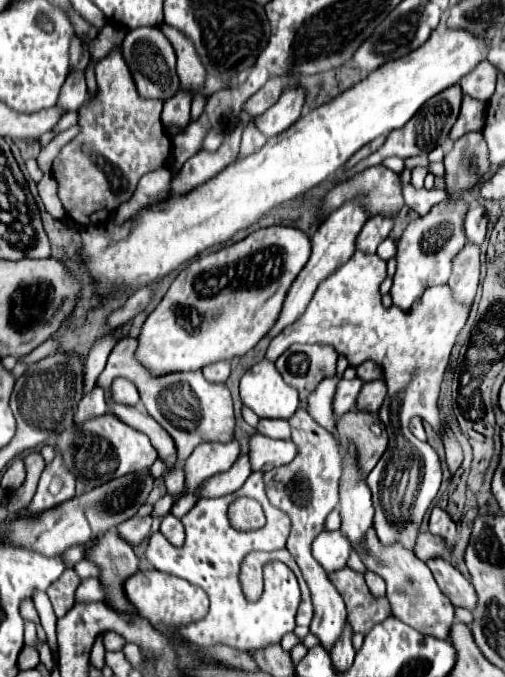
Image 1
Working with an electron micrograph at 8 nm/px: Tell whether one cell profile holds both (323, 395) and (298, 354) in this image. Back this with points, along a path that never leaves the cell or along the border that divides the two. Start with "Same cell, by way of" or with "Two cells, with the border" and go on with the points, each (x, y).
Two cells, with the border (305, 403), (308, 402), (308, 394), (311, 394), (312, 390), (315, 390), (316, 386), (319, 386), (319, 383), (324, 378), (335, 376)

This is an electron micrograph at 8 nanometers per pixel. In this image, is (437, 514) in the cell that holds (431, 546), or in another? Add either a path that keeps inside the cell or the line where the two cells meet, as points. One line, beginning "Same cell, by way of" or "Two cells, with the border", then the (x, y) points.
Two cells, with the border (429, 532), (431, 532), (433, 535), (442, 537), (443, 541), (446, 542), (446, 546), (449, 551)

